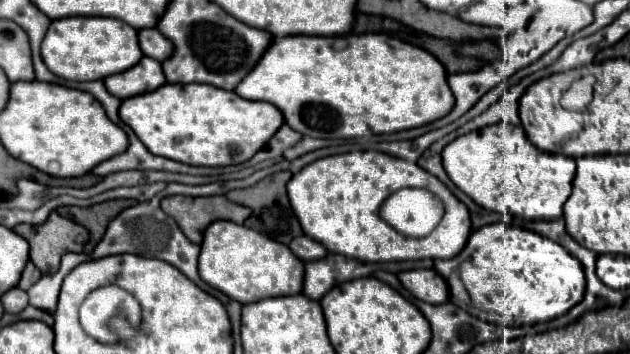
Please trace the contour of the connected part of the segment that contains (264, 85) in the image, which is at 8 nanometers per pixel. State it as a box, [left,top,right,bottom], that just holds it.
[236,34,454,138]

